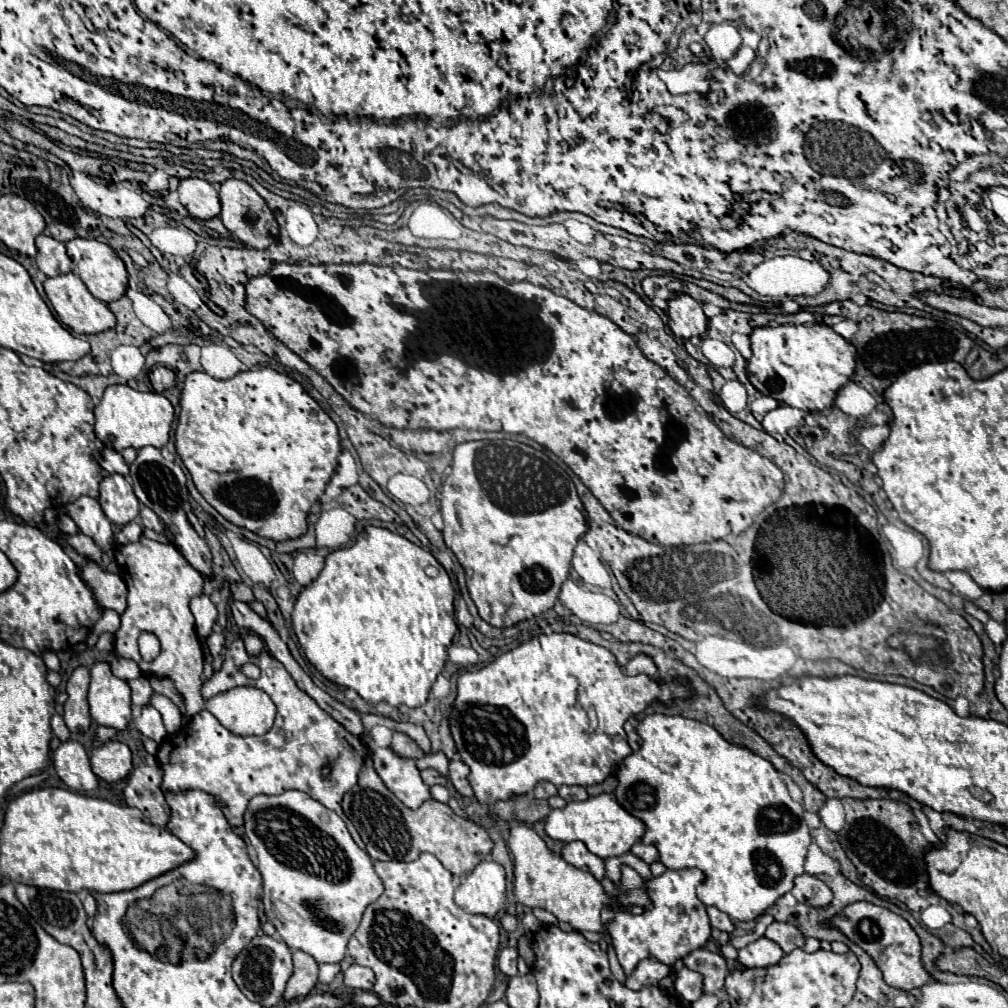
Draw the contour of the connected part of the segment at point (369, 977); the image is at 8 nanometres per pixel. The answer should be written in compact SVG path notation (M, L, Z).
M352 964L346 972L344 972L344 984L352 990L366 990L370 992L372 990L372 984L376 982L376 976L370 968L364 968L364 966L358 966L358 964Z

